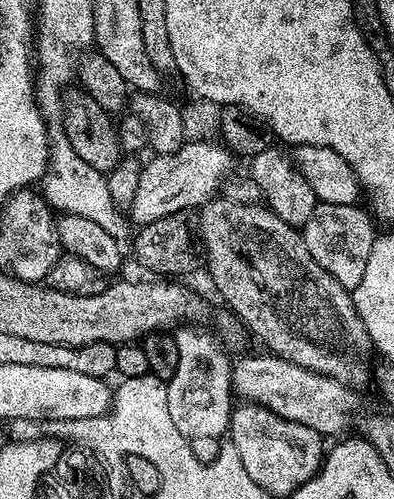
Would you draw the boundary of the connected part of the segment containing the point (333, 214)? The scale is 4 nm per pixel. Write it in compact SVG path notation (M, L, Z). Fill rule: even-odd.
M319 203L312 211L312 219L301 226L302 241L308 247L308 255L340 283L340 287L353 291L364 279L364 267L368 267L368 255L376 236L376 221L361 204Z

